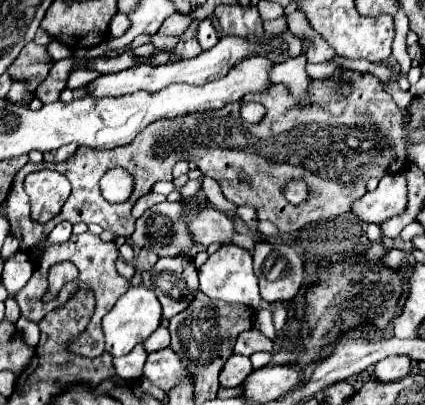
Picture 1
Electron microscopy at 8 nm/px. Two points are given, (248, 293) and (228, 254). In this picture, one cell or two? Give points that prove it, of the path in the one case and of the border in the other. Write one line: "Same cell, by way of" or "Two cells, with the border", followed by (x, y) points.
Same cell, by way of (242, 274)

